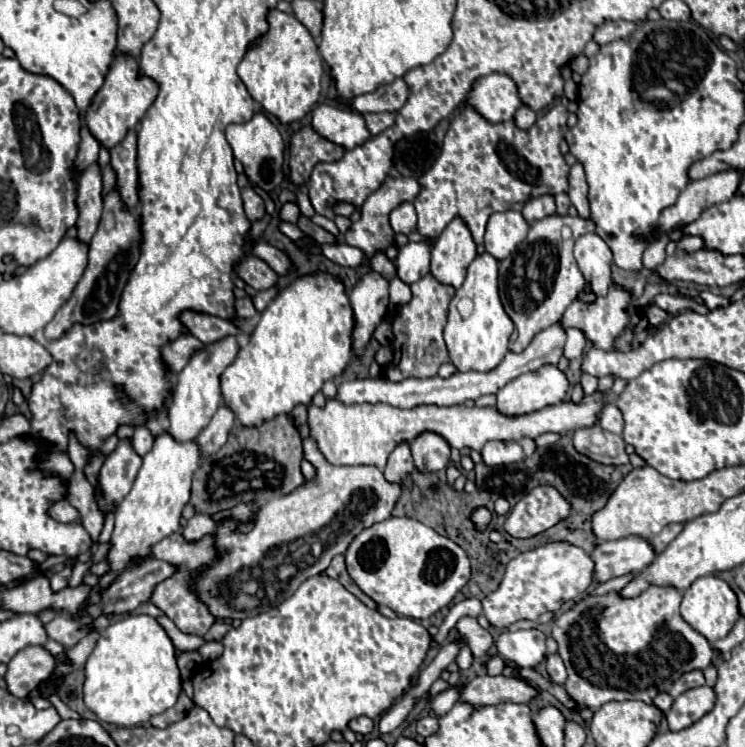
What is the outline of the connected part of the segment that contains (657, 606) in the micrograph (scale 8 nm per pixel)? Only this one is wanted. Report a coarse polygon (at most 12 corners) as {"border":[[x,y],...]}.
{"border":[[675,587],[583,595],[553,623],[593,711],[713,661]]}

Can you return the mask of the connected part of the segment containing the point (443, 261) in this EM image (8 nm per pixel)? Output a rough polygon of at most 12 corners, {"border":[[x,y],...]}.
{"border":[[461,217],[435,239],[431,275],[461,287],[477,245]]}

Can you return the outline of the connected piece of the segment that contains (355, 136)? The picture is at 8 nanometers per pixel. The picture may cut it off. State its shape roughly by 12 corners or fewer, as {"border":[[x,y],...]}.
{"border":[[319,103],[311,127],[353,149],[371,137],[359,113]]}

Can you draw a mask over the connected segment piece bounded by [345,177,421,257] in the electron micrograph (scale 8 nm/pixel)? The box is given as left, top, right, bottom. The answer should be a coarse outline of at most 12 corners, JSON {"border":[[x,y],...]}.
{"border":[[387,177],[345,233],[347,245],[385,251],[389,213],[421,191],[415,179]]}

